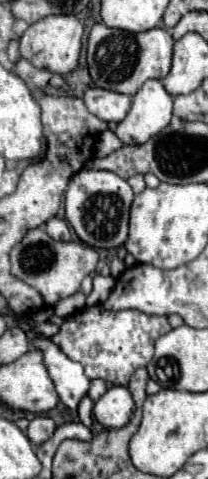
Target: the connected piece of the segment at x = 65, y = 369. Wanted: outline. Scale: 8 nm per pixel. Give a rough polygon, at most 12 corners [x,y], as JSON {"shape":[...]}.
{"shape":[[25,319],[17,321],[31,335],[59,399],[75,411],[87,395],[83,365],[71,361],[49,339],[39,337]]}

